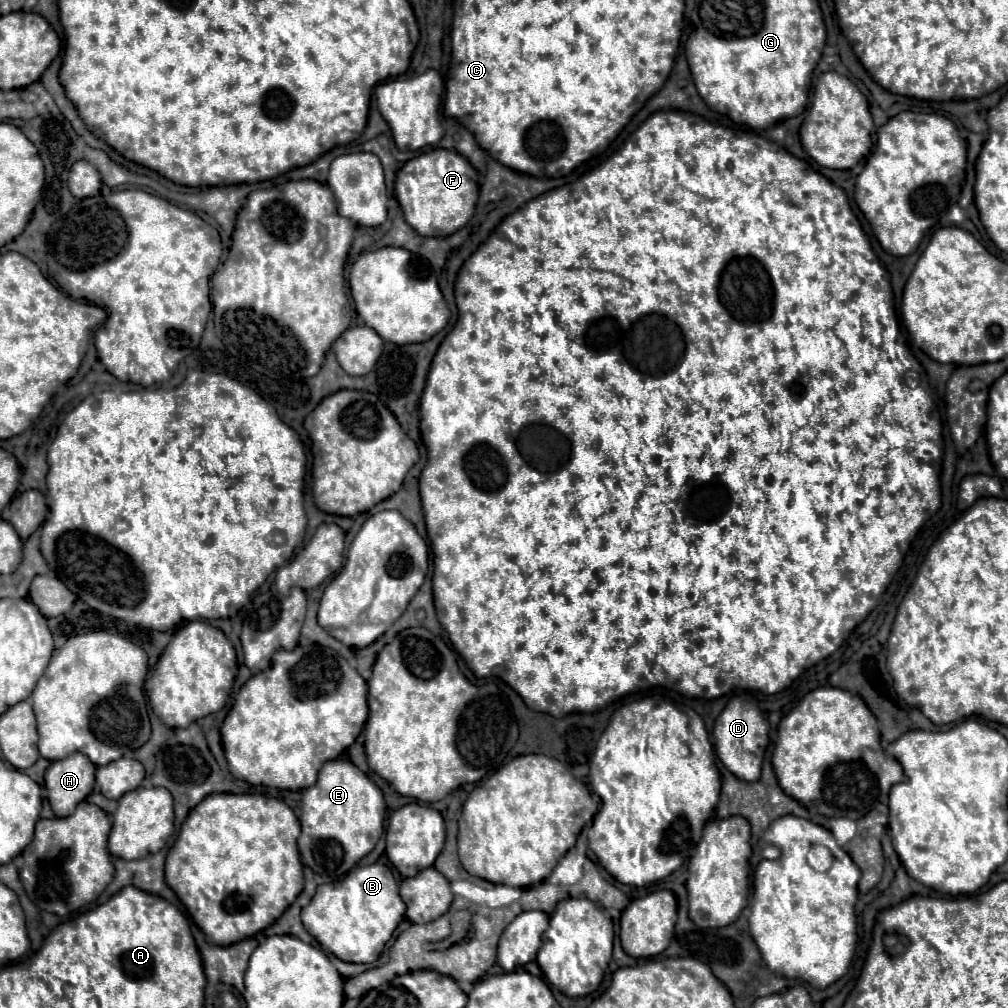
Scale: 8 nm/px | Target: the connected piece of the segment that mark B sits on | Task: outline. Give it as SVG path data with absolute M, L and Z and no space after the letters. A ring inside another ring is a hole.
M386 864L356 866L342 882L318 886L312 902L302 908L304 928L336 958L354 964L378 960L396 926L402 922L406 904L398 894L398 882Z

